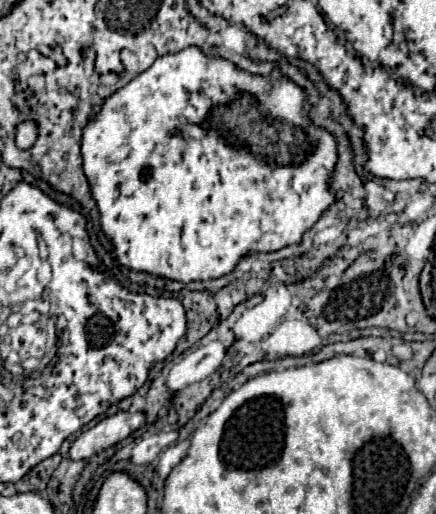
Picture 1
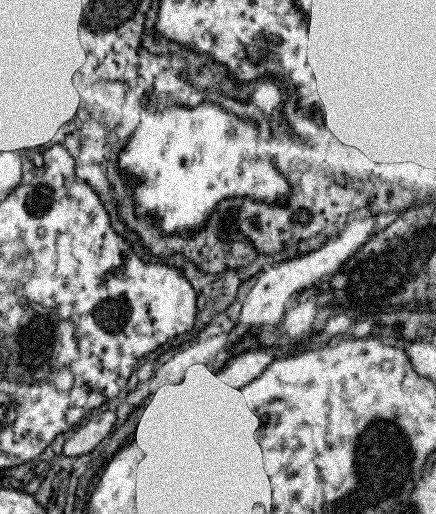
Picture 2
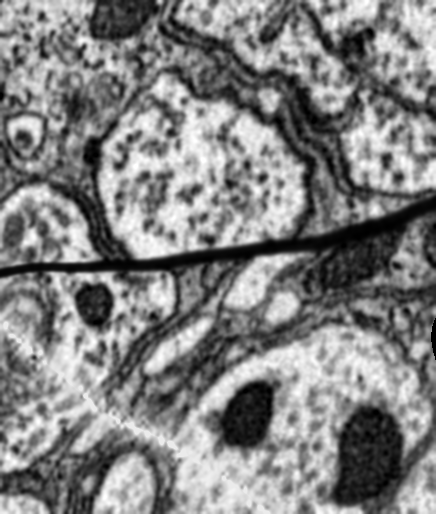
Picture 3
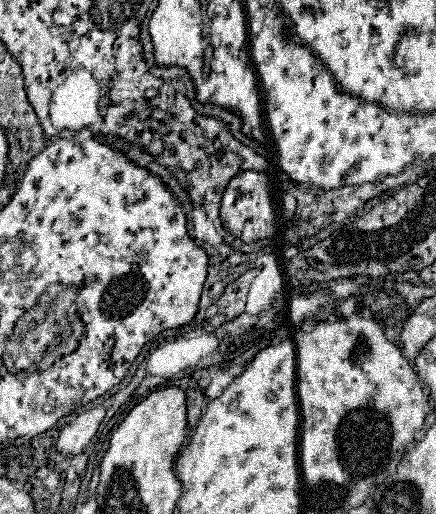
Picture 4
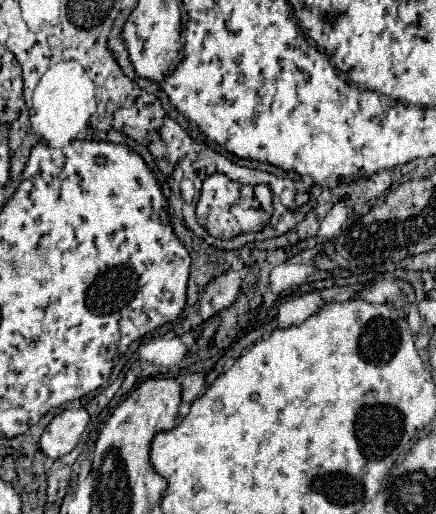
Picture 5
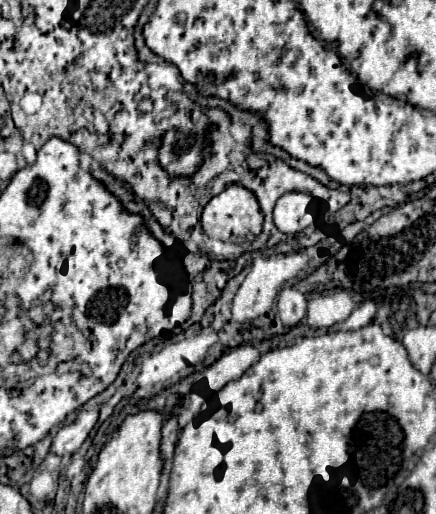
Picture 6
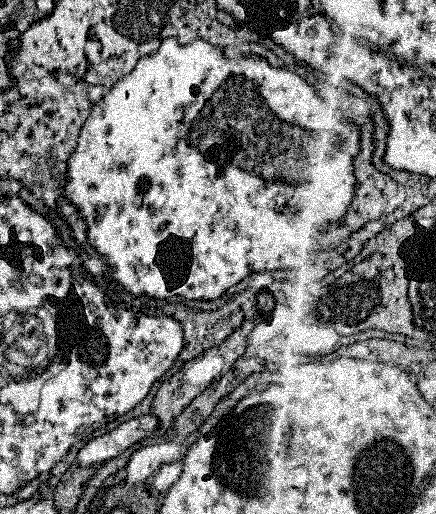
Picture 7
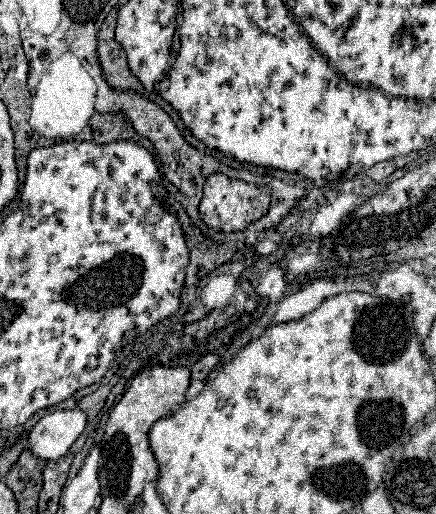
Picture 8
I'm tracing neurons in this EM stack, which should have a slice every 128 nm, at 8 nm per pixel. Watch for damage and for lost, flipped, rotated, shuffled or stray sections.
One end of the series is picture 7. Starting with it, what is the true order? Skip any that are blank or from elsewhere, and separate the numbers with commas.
7, 1, 3, 2, 6, 4, 5, 8

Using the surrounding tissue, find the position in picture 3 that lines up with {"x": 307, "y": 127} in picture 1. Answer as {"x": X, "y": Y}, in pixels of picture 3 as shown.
{"x": 304, "y": 136}

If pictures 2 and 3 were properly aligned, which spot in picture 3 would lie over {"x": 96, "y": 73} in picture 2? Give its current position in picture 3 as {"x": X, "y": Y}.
{"x": 100, "y": 80}

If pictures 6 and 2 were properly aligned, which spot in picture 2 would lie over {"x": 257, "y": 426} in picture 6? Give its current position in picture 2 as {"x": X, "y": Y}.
{"x": 263, "y": 428}

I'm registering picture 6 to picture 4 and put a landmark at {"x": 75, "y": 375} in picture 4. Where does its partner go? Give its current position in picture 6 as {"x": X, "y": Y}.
{"x": 64, "y": 376}

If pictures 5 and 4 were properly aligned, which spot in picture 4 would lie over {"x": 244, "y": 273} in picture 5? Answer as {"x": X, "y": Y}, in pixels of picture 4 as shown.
{"x": 261, "y": 271}

